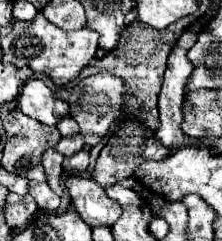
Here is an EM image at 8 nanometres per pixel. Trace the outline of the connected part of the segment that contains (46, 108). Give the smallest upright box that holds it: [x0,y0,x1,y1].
[19,78,69,126]

